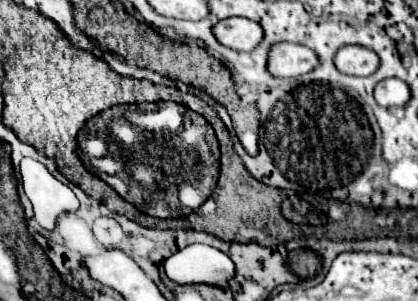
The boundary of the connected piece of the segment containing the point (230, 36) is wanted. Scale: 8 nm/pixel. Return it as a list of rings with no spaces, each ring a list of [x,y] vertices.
[[[230,17],[214,27],[214,35],[226,47],[232,47],[236,51],[252,51],[264,39],[264,29],[252,19]]]

